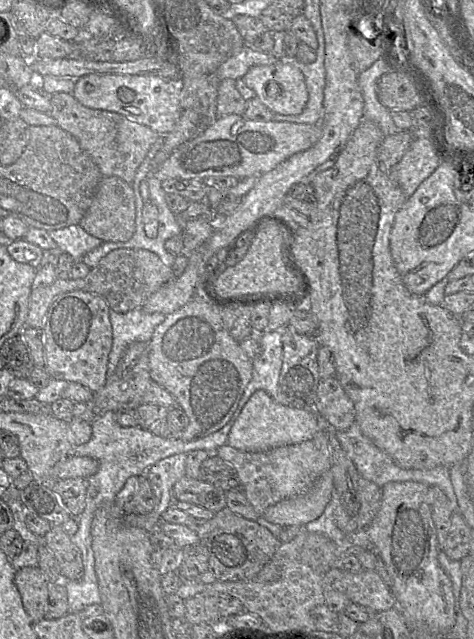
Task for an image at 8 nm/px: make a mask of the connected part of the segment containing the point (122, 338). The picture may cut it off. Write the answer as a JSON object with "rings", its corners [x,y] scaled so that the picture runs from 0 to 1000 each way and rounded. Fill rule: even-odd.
{"rings":[[[300,482],[266,490],[249,490],[232,484],[238,535],[230,552],[226,592],[243,582],[264,546],[281,535],[314,535],[327,513],[340,507],[350,493],[342,490],[314,491]]]}

